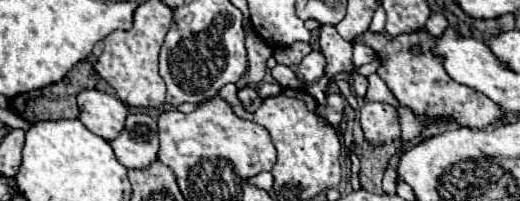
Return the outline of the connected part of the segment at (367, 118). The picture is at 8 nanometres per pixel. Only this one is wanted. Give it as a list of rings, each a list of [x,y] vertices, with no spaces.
[[[366,101],[360,109],[360,123],[366,141],[372,145],[386,145],[400,137],[398,115],[392,105]]]

